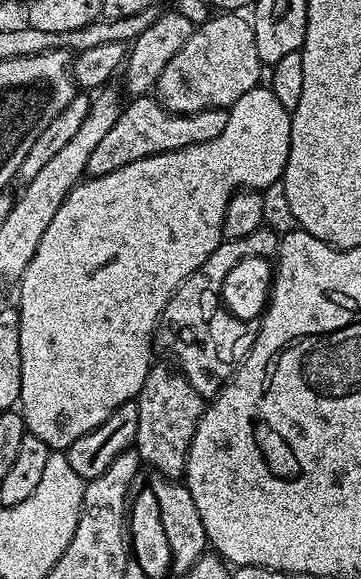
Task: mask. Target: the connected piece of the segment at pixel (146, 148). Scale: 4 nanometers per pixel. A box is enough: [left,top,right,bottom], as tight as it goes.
[86,96,228,178]

